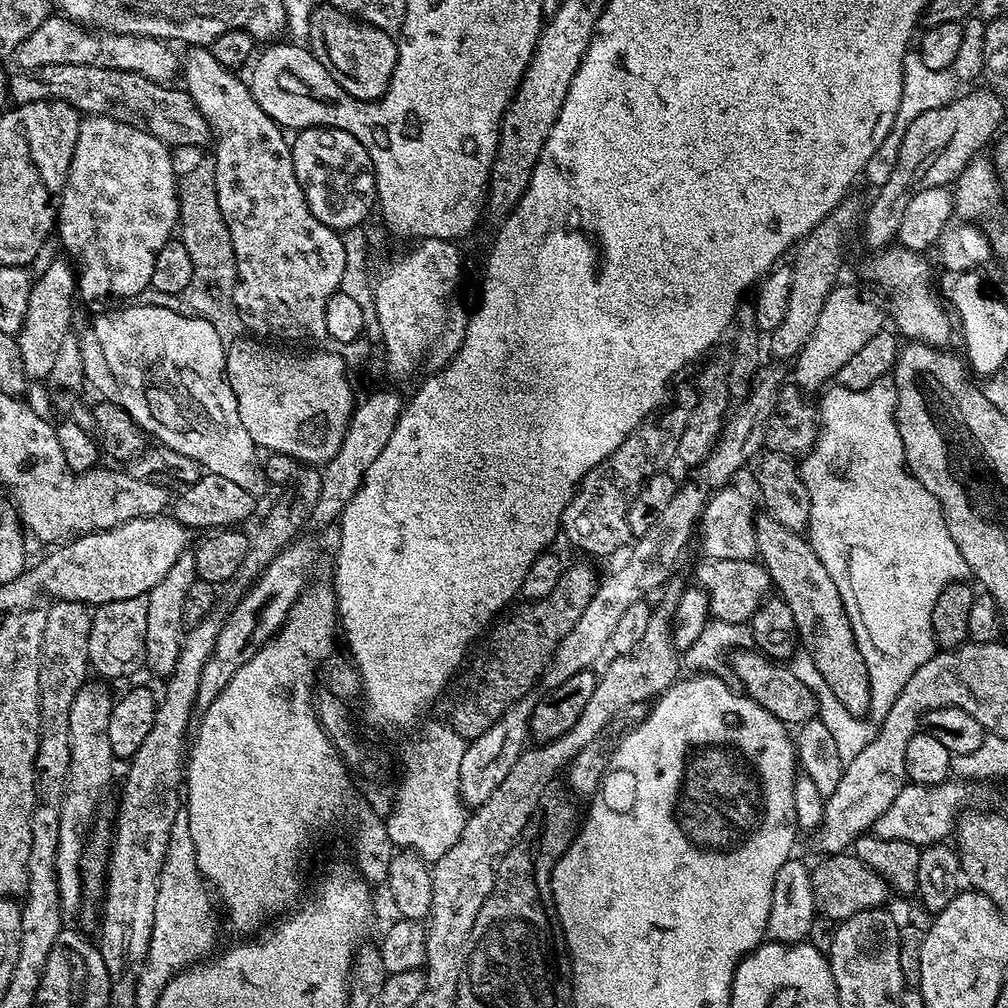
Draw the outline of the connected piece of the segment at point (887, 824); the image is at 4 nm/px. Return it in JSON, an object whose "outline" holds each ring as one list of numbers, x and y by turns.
{"outline":[[949,778,942,784,905,783,904,788,898,790,898,798,894,798,894,802,890,807,876,819,874,834,887,840,901,840,902,842,910,842,917,846,927,846,947,841,953,835,957,817,960,816,962,809,968,804,966,803,968,800,967,787,969,788,967,783,961,782,956,778]]}

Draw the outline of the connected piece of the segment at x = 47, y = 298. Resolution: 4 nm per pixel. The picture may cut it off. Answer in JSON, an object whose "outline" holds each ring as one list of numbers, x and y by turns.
{"outline":[[57,258,47,268,46,274,33,279,30,302,26,302,24,325,16,336,18,350,22,350,22,366,26,366,29,381,47,381,50,370,54,370,58,350,62,350,62,342,70,334,71,328,68,327,72,324,72,296,74,300,77,292,77,273,73,265,64,258]]}

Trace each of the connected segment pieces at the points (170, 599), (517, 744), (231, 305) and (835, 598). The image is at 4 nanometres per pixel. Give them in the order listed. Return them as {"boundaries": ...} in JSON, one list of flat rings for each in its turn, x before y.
{"boundaries":[[[189,550,184,552,166,570,162,582,154,586,146,594,146,654,144,655,144,668,152,671,160,678,166,678,178,666,178,654,184,641,186,625,182,618,182,605,186,603,186,593,190,586,194,586,196,575,196,553]],[[535,695,521,696,502,713,496,724,490,726,480,736,468,740,466,754,462,754,462,767,458,770,458,778,460,779,460,796,469,809,475,810,478,806,482,806,482,802,486,802,486,798,490,798,490,794,498,790,502,778,510,774,510,766,514,766,514,762,529,743,528,727,536,702]],[[199,144,175,146,171,153,176,190,180,193,178,236,183,240,186,250,190,250,190,262,194,262,194,278,190,286,186,286,186,290,177,295,177,300,168,300,168,304,172,304,170,310,208,320,210,326,214,326,214,330,218,330,225,341,239,340,245,326,242,318,236,320,240,311,230,296,236,289,236,255,226,218,222,218,222,210,218,206,215,155]],[[767,512,759,513,754,524,757,555,775,589,781,591,781,599,790,606,801,647,810,653,815,668,836,698,835,703,848,713,863,717,871,709,869,672,829,571,801,533,790,530]]]}

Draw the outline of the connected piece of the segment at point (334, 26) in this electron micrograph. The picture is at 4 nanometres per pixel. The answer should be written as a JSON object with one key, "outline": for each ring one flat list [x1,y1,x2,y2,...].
{"outline":[[324,2,313,10,307,43,318,62,326,66,334,82,338,82,346,94,359,100,381,100,386,94,398,62,398,40,393,33,357,20,349,12,338,10,331,2]]}

